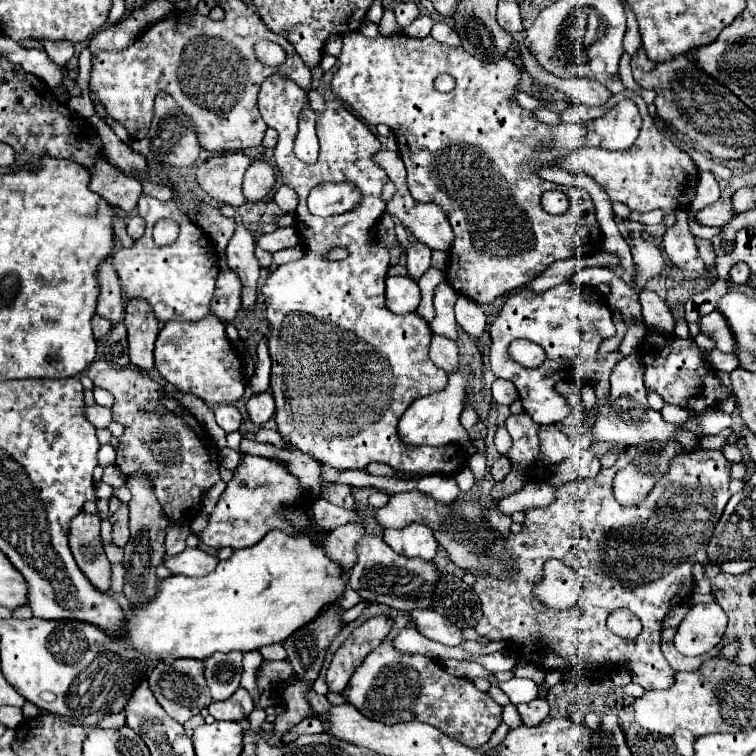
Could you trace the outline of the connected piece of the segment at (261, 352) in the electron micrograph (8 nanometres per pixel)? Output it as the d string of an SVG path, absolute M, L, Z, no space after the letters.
M262 338L258 344L258 358L256 358L254 374L248 380L248 386L252 388L254 394L262 394L270 390L270 356L266 348L266 338Z

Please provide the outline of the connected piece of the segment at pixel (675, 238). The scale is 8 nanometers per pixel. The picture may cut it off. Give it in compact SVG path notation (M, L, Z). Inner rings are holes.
M681 208L675 213L676 224L670 226L662 238L664 252L672 260L674 266L678 266L682 270L692 270L692 272L704 276L708 272L708 268L704 266L704 260L700 258L700 254L696 250L694 234L690 232L690 226L688 226L690 209Z

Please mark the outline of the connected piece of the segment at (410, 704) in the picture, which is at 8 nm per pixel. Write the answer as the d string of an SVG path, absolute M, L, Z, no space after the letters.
M370 604L364 614L354 620L354 624L346 624L344 630L334 638L334 642L330 644L326 658L320 670L320 676L314 682L314 692L316 694L326 694L328 686L326 686L326 670L334 656L334 650L358 628L366 618L372 616L390 616L394 626L388 634L388 638L376 648L372 650L366 660L362 662L362 666L356 668L356 672L352 674L350 684L346 686L346 690L342 692L342 696L356 706L364 716L368 716L370 720L378 720L384 724L396 724L396 722L410 722L410 720L418 720L418 722L426 722L438 730L442 730L446 736L456 738L458 742L470 746L470 748L478 748L482 744L486 744L492 736L492 732L498 728L498 724L502 722L502 708L486 694L486 692L478 692L474 688L474 684L466 678L458 678L452 676L444 670L444 666L432 658L426 656L418 656L418 654L402 654L398 650L394 650L392 646L392 638L396 636L396 632L404 626L408 626L410 616L402 610L392 610L388 612L386 606L382 604Z

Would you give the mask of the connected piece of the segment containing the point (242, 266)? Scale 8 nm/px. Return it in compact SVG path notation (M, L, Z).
M236 220L234 236L228 242L226 260L228 260L228 266L240 276L244 284L242 306L250 310L256 302L256 282L260 276L260 266L258 266L258 260L254 258L254 238L240 220Z

